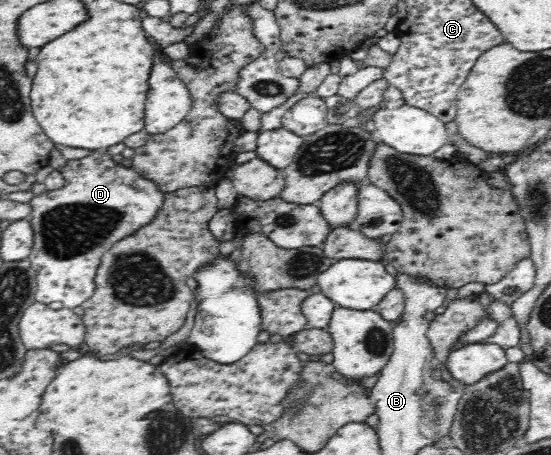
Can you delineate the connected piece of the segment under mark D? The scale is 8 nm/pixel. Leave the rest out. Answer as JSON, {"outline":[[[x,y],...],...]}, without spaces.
{"outline":[[[105,150],[94,151],[91,156],[86,155],[79,160],[69,160],[59,172],[65,178],[65,184],[56,190],[43,192],[30,201],[33,205],[33,212],[29,217],[34,232],[34,244],[27,259],[36,274],[34,299],[41,304],[73,309],[93,294],[101,254],[109,250],[115,242],[149,224],[163,206],[168,192],[163,191],[159,183],[140,176],[132,167],[113,163]]]}

